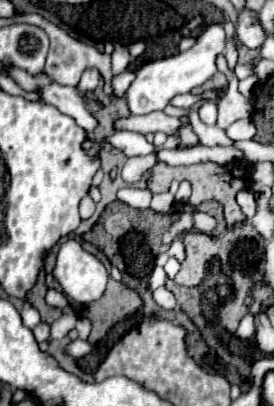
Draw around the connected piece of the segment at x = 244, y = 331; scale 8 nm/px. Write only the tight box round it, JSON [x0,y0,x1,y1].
[234,314,254,340]

